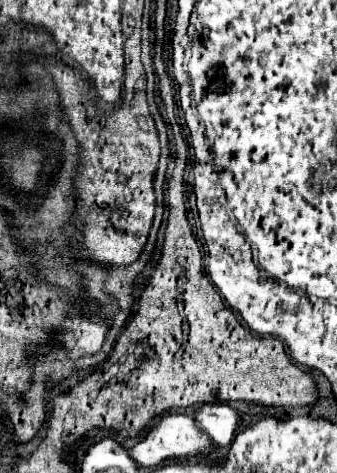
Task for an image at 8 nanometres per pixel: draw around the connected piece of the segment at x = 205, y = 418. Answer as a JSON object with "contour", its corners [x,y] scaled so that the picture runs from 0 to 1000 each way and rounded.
{"contour":[[[605,854],[576,875],[588,905],[611,909],[653,943],[677,943],[712,896],[712,871],[677,854]]]}

